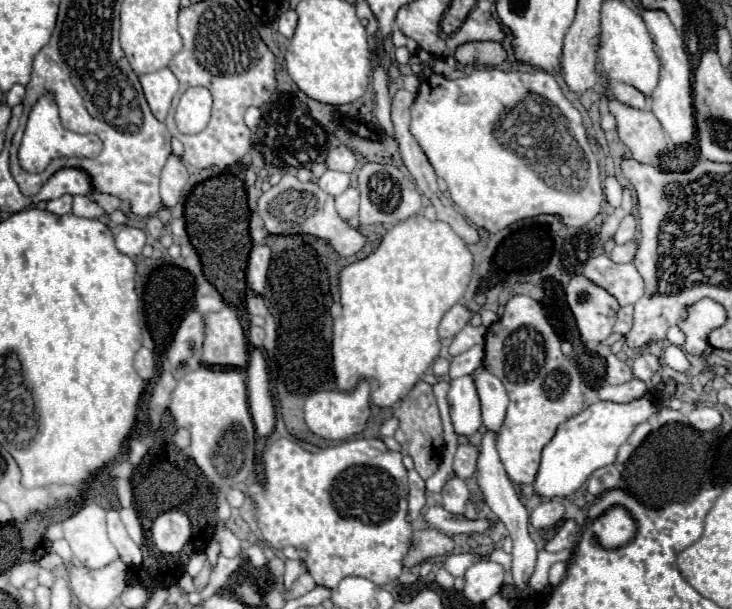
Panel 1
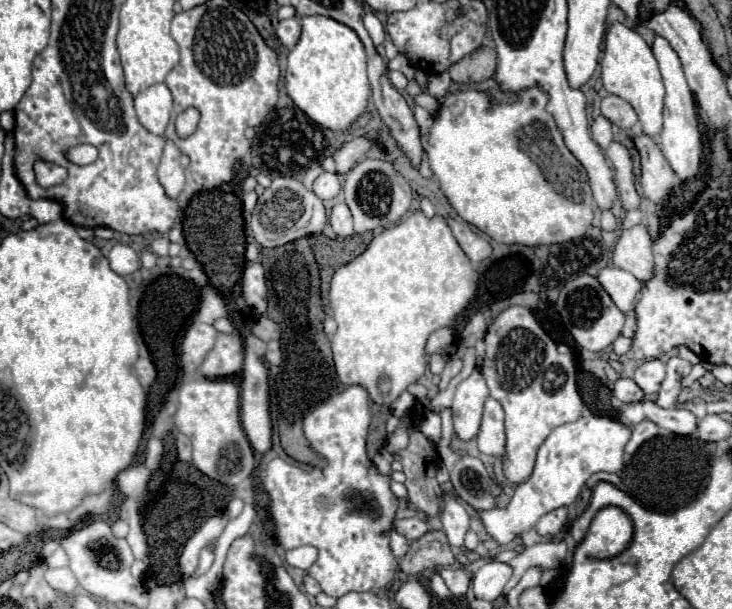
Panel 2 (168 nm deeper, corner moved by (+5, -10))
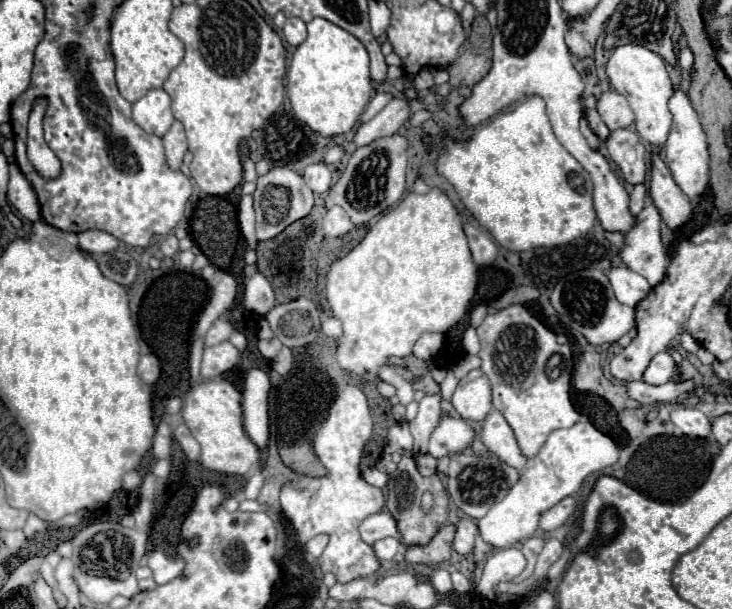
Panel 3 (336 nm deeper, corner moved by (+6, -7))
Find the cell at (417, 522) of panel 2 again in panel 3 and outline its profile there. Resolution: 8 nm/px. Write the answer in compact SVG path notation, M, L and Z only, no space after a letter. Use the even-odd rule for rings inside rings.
M376 513L362 521L360 537L366 543L374 543L384 537L398 537L398 531L394 531L394 519L390 519L390 513Z

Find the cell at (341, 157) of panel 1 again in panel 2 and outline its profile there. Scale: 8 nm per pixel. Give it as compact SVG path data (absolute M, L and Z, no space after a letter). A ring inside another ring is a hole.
M355 138L355 140L347 142L343 148L335 150L335 154L333 154L335 172L347 174L365 156L367 146L371 146L371 142L367 142L367 138Z

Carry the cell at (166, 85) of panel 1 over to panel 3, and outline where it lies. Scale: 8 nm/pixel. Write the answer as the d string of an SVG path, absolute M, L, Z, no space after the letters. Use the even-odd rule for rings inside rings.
M152 89L140 101L132 105L132 119L152 135L162 137L170 125L174 123L174 115L170 109L170 97L164 89Z

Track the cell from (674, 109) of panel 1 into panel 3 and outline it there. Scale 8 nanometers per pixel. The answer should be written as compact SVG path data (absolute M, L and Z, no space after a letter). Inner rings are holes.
M676 89L674 97L670 99L670 111L674 115L674 123L672 123L672 131L670 131L670 137L666 141L666 147L664 147L664 153L666 153L666 163L668 163L668 169L676 181L676 185L686 193L686 197L698 205L702 193L706 191L706 185L708 185L708 165L710 165L710 155L708 155L708 143L706 143L706 133L700 125L700 119L696 115L696 111L692 109L686 93L682 89Z

